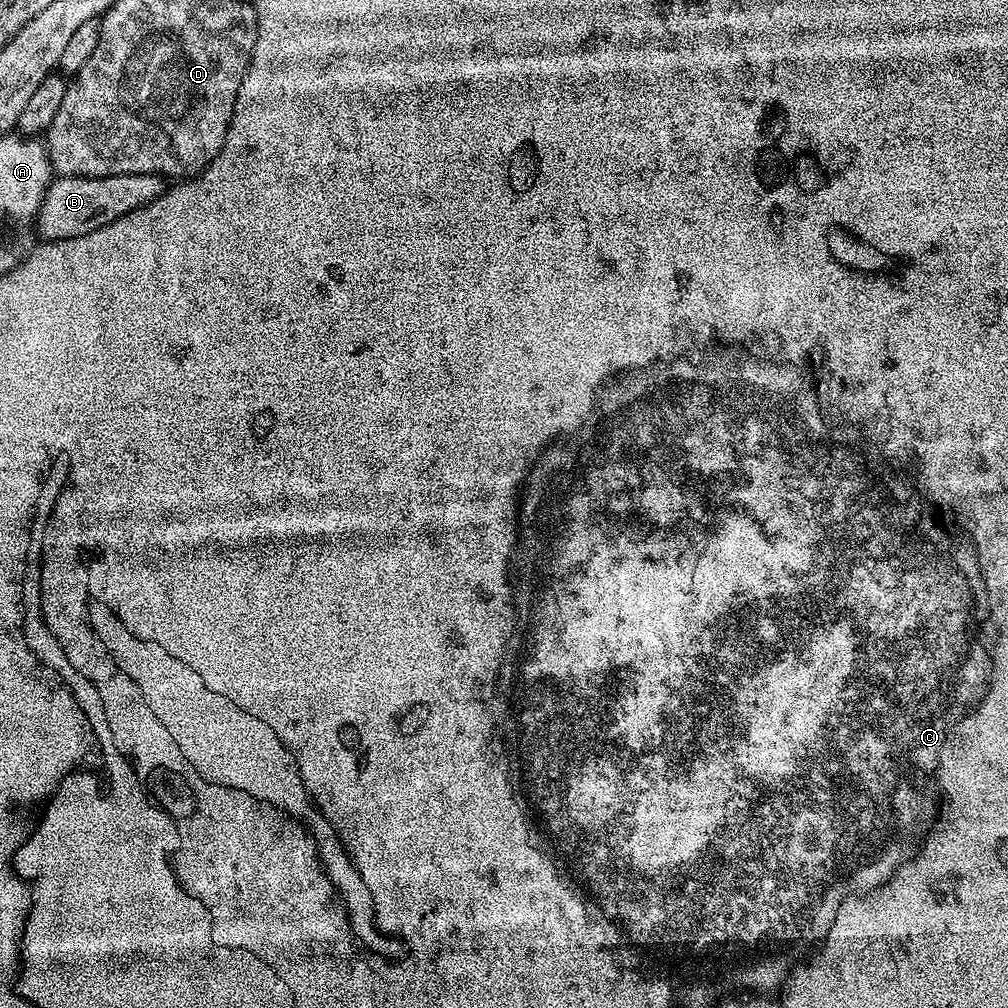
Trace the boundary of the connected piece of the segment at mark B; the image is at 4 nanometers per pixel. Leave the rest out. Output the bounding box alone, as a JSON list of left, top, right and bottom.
[36,174,166,241]

